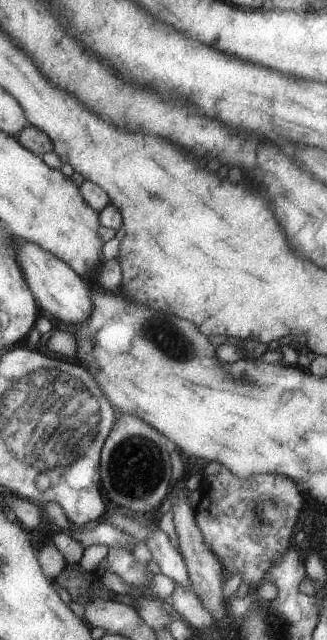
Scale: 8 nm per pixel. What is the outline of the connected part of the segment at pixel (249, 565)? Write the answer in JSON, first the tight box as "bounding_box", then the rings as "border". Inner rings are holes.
{"bounding_box":[194,461,303,587],"border":[[[218,461],[207,462],[199,487],[201,499],[194,512],[205,543],[219,557],[225,573],[241,573],[249,587],[258,587],[270,569],[293,541],[293,527],[303,507],[299,485],[281,474],[255,474],[237,477]]]}

